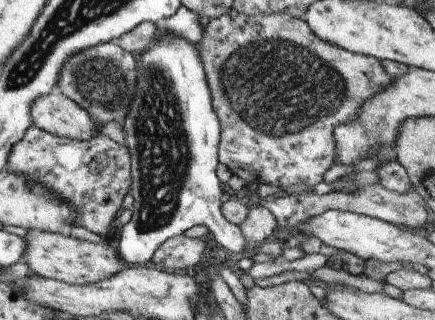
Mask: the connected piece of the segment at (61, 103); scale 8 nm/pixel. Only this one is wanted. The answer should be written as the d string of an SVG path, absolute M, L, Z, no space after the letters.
M56 90L33 101L30 112L33 126L44 132L80 142L97 134L98 127L101 126L89 112Z

